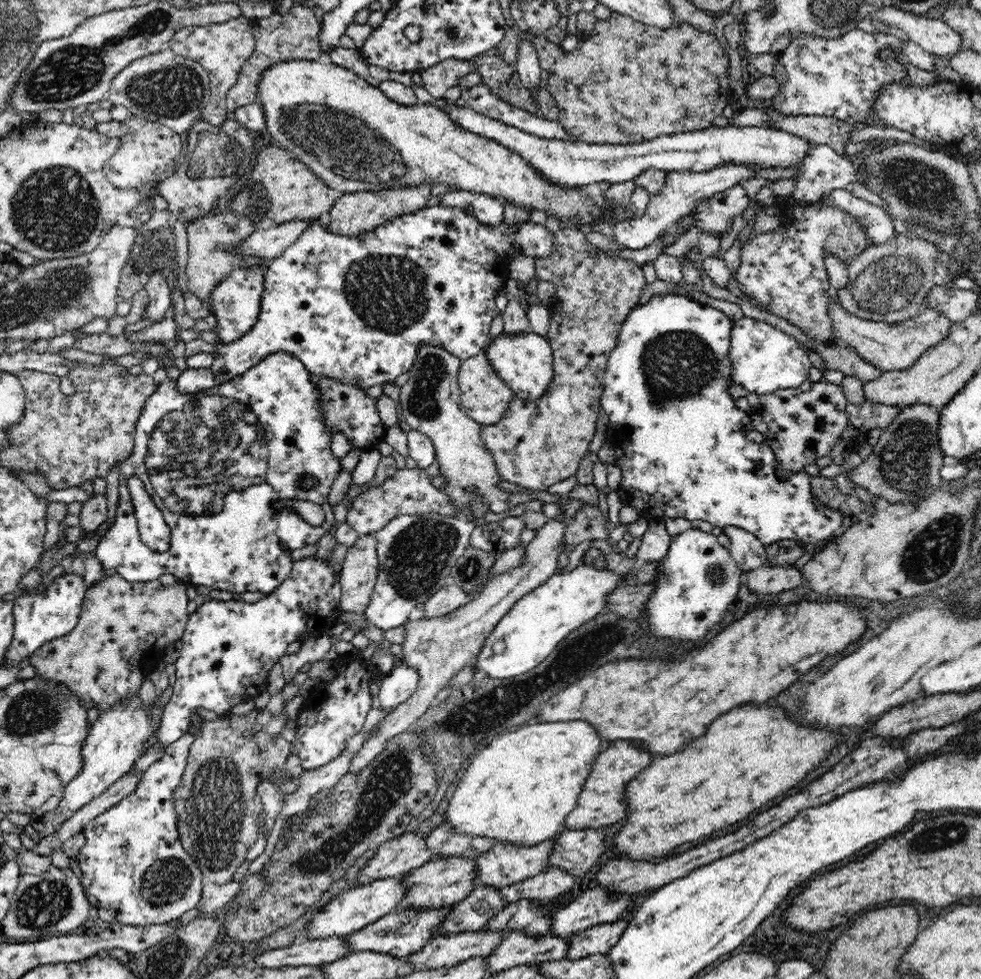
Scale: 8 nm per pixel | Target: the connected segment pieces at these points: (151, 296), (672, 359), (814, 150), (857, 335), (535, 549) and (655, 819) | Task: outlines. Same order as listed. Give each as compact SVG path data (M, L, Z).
M154 275L146 284L149 303L144 309L142 320L149 320L150 325L160 322L172 306L172 291L168 289L166 282L160 275Z
M674 293L655 294L648 303L634 307L624 319L619 334L619 339L614 350L610 352L605 370L604 391L601 394L601 405L614 428L613 461L622 471L620 493L624 498L624 504L638 509L638 514L648 520L662 520L667 518L684 518L686 520L706 520L715 528L715 532L722 532L726 527L736 527L746 530L754 535L766 547L779 540L794 540L804 549L804 553L814 554L825 549L826 545L834 544L840 535L846 532L848 527L843 526L844 513L841 510L830 507L816 501L811 491L812 476L805 470L796 480L782 482L774 473L776 455L767 443L766 435L754 429L751 412L737 407L736 399L732 397L729 386L733 382L733 366L730 356L731 332L734 328L733 321L726 317L724 312L706 304L701 304L692 298Z
M826 144L812 145L807 151L806 157L794 167L784 167L782 169L793 168L795 173L789 177L795 185L793 193L794 200L799 203L820 202L822 196L832 193L838 188L848 188L851 182L859 181L859 172L855 161L845 154L837 154Z
M829 297L828 315L832 319L832 336L828 338L829 342L852 349L860 359L881 371L901 371L910 368L921 354L952 335L951 320L928 308L924 308L907 322L882 322L858 318L848 312L840 302Z
M564 499L561 503L567 506L567 521L550 519L546 526L536 531L536 538L525 547L525 563L507 573L496 575L485 589L468 604L440 617L419 617L419 613L403 626L405 629L402 646L402 662L420 673L420 682L408 700L399 704L394 711L387 714L374 730L366 737L364 744L353 755L348 766L348 773L357 775L372 761L376 760L388 746L388 741L396 735L406 733L416 718L431 707L436 694L448 685L448 681L460 672L466 664L472 663L480 653L486 638L494 631L495 625L512 609L516 600L520 600L527 592L544 584L550 576L558 572L558 544L564 539L565 524L574 518L576 510L580 510L582 501Z
M738 706L728 714L716 718L704 736L686 744L680 752L654 760L646 770L630 780L622 792L626 803L624 824L615 830L612 848L618 858L630 861L650 861L673 856L686 842L698 840L713 832L746 818L750 812L760 812L760 806L768 806L783 798L808 772L812 772L840 740L838 734L812 730L794 724L782 710L770 706Z

